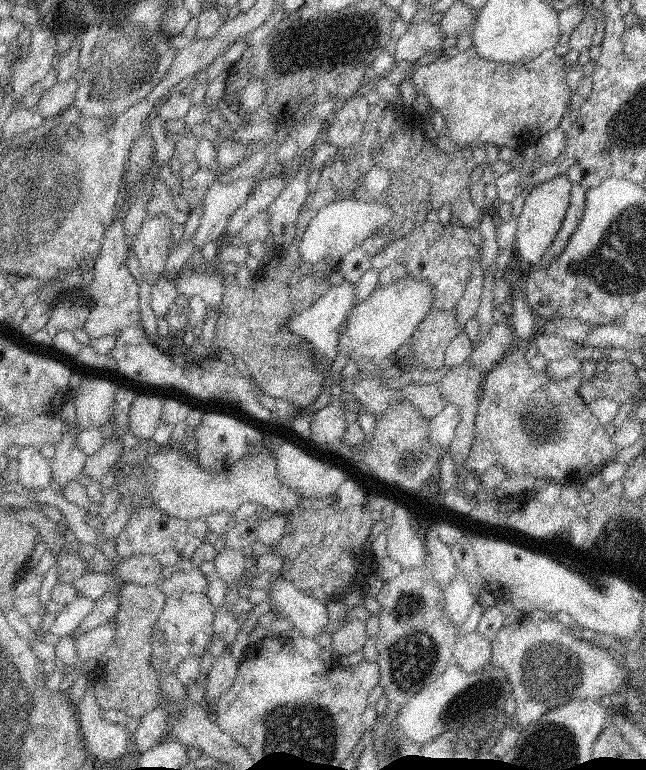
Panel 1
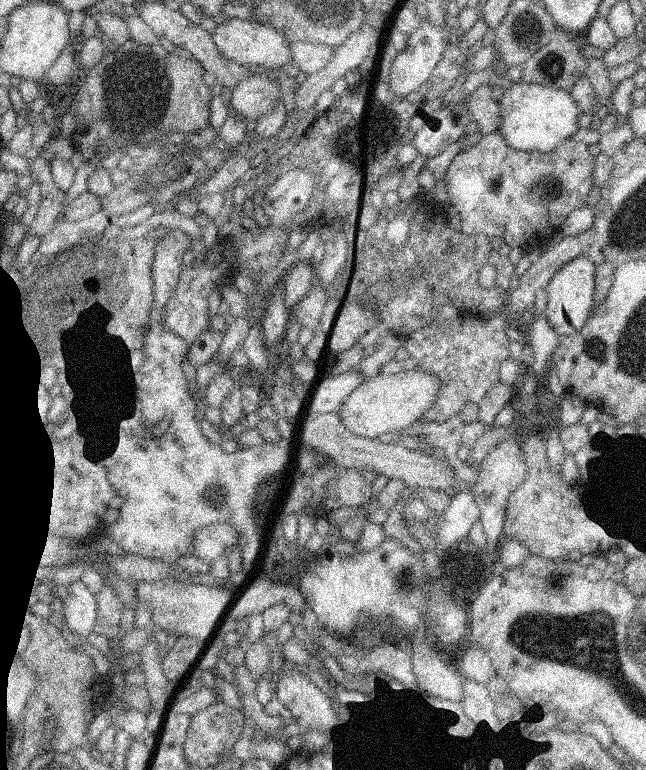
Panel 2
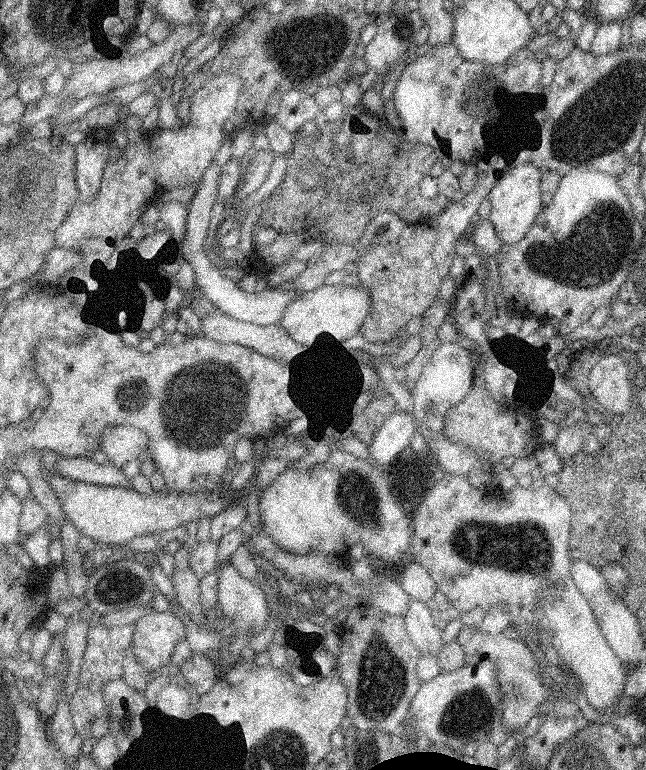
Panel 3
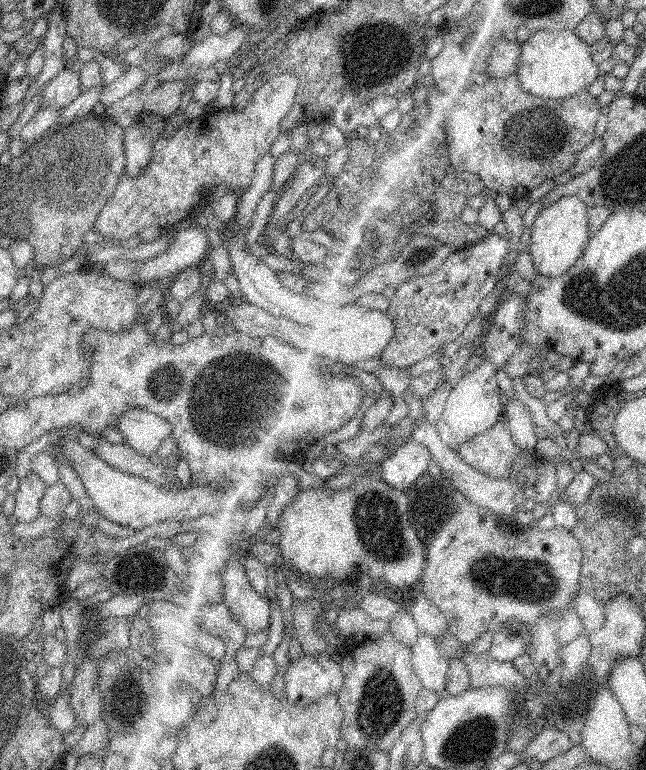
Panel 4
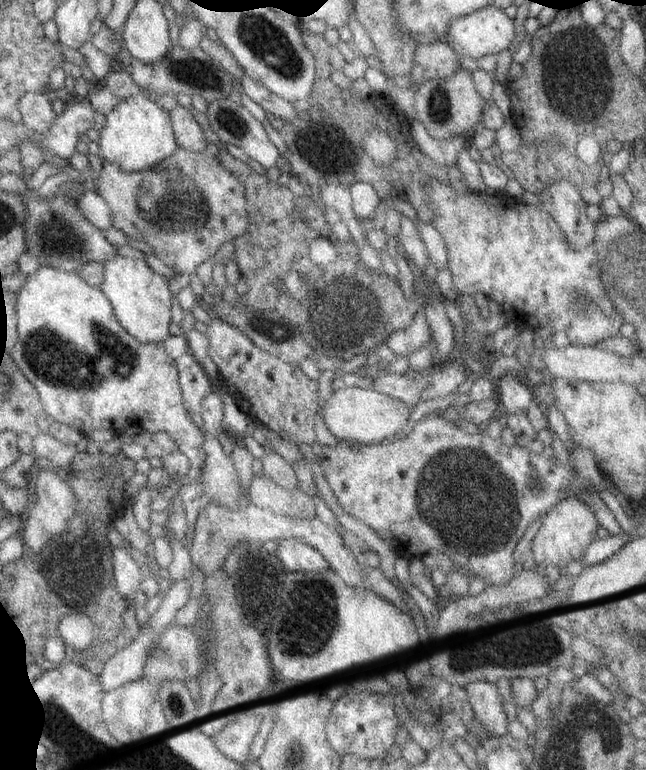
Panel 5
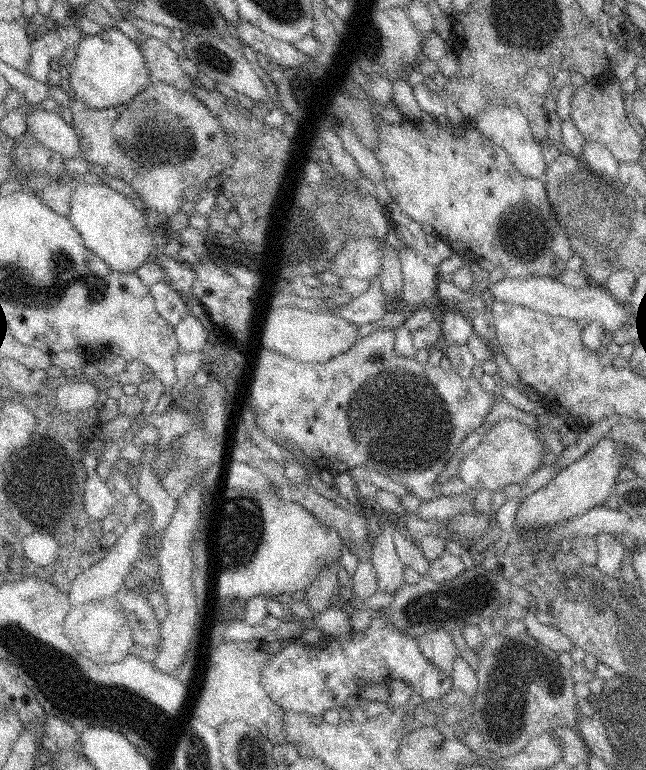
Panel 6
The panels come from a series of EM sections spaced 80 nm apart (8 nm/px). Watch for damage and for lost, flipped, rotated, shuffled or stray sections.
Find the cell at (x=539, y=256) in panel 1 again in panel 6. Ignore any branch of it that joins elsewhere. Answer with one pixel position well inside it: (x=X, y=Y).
(x=112, y=229)

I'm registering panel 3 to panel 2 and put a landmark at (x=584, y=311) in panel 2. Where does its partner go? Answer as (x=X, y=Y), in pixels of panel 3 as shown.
(x=524, y=221)

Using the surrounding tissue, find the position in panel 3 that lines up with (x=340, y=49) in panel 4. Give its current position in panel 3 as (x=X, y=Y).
(x=278, y=46)

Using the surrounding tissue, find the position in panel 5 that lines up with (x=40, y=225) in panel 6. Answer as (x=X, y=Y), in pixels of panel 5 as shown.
(x=69, y=295)

